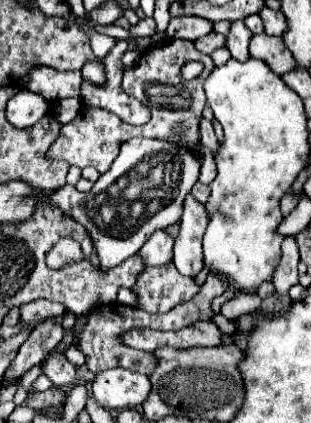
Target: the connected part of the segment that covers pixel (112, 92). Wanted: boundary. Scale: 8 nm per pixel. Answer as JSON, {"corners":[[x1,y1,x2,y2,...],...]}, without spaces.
{"corners":[[127,40,115,42,115,46,101,60,103,72,105,72,105,84,95,86,91,82,83,82,81,84,81,100,87,106,99,106,99,108,111,110,127,124,139,126,139,124,145,124,149,120,147,106,121,90,123,72,119,72,119,54,123,54,127,48,129,48]]}

